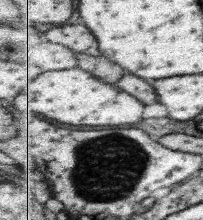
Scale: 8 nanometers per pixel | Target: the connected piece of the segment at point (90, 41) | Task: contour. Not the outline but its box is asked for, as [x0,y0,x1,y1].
[43,24,101,55]

